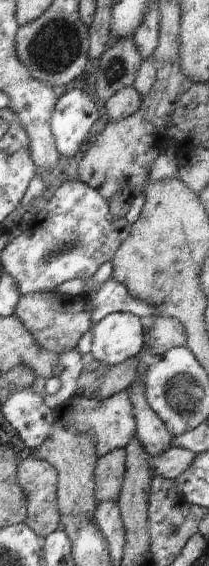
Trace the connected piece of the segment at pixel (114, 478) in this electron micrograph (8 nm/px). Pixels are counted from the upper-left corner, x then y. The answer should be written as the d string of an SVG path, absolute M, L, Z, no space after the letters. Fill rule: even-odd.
M124 448L99 457L94 468L94 495L98 503L117 501L125 481L125 459Z

